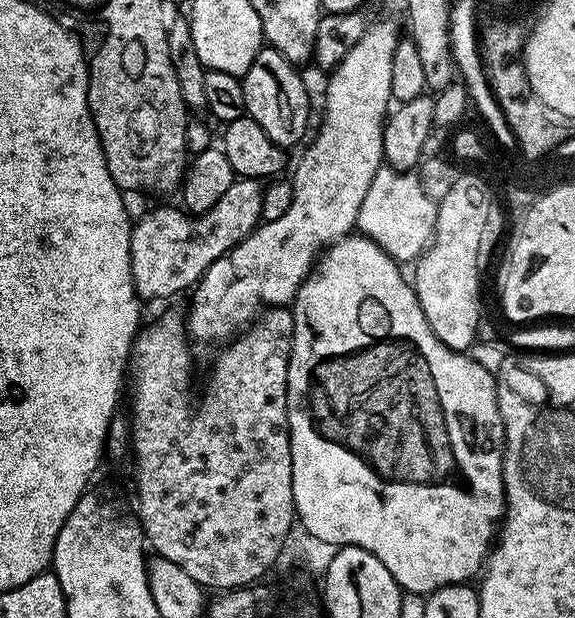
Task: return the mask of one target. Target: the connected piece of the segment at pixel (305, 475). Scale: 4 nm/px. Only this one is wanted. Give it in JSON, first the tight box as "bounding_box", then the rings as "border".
{"bounding_box":[287,234,505,594],"border":[[[348,234],[337,243],[332,244],[320,255],[316,265],[311,269],[303,285],[297,290],[293,301],[295,313],[295,325],[293,326],[293,342],[291,343],[291,357],[287,367],[287,429],[291,431],[291,457],[293,458],[293,502],[295,503],[295,515],[297,520],[308,530],[309,534],[334,546],[357,546],[361,550],[369,550],[381,562],[385,562],[385,570],[393,574],[393,578],[399,583],[404,592],[417,592],[430,594],[436,592],[441,586],[450,584],[465,584],[472,578],[480,575],[486,561],[487,553],[493,547],[493,541],[497,536],[497,525],[503,519],[505,501],[503,498],[503,419],[497,406],[497,394],[495,393],[495,378],[492,372],[485,370],[485,366],[477,366],[477,362],[471,360],[470,355],[455,352],[449,346],[445,346],[433,334],[425,314],[421,310],[421,302],[415,297],[415,289],[405,277],[399,273],[400,265],[388,252],[381,250],[381,246],[374,244],[368,236],[362,234]]]}

